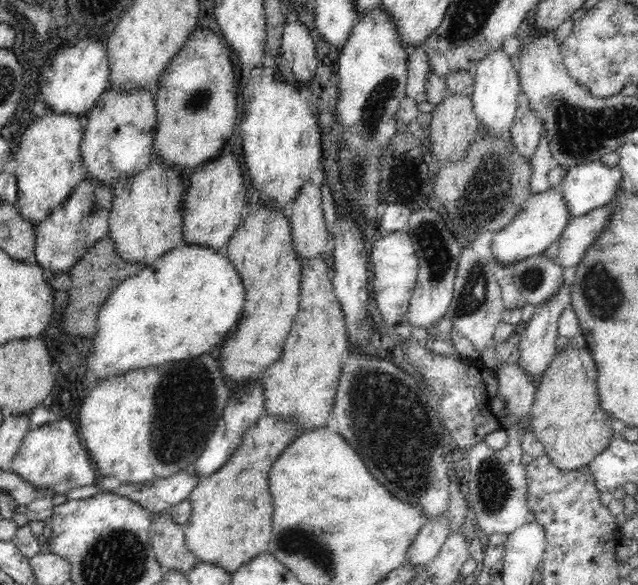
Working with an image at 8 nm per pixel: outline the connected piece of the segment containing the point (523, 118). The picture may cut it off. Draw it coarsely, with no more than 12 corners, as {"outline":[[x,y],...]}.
{"outline":[[521,93],[509,132],[513,148],[528,160],[541,140],[538,116]]}

